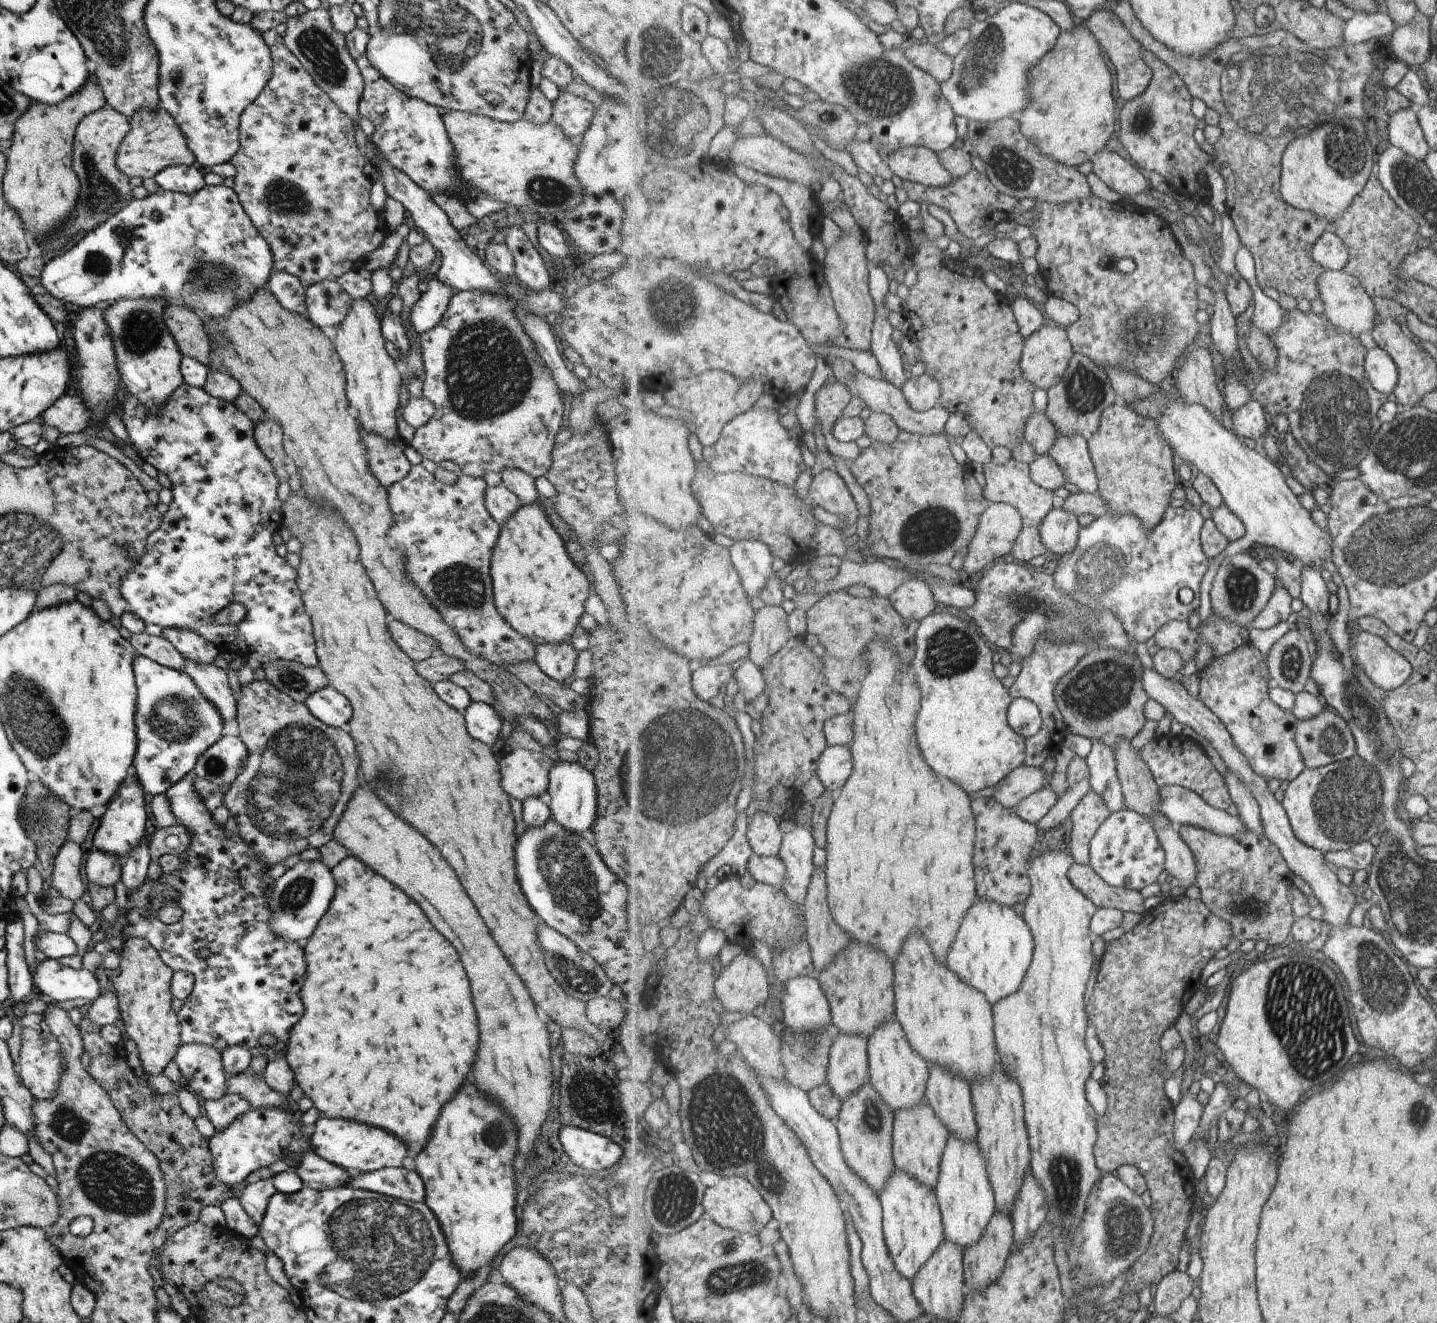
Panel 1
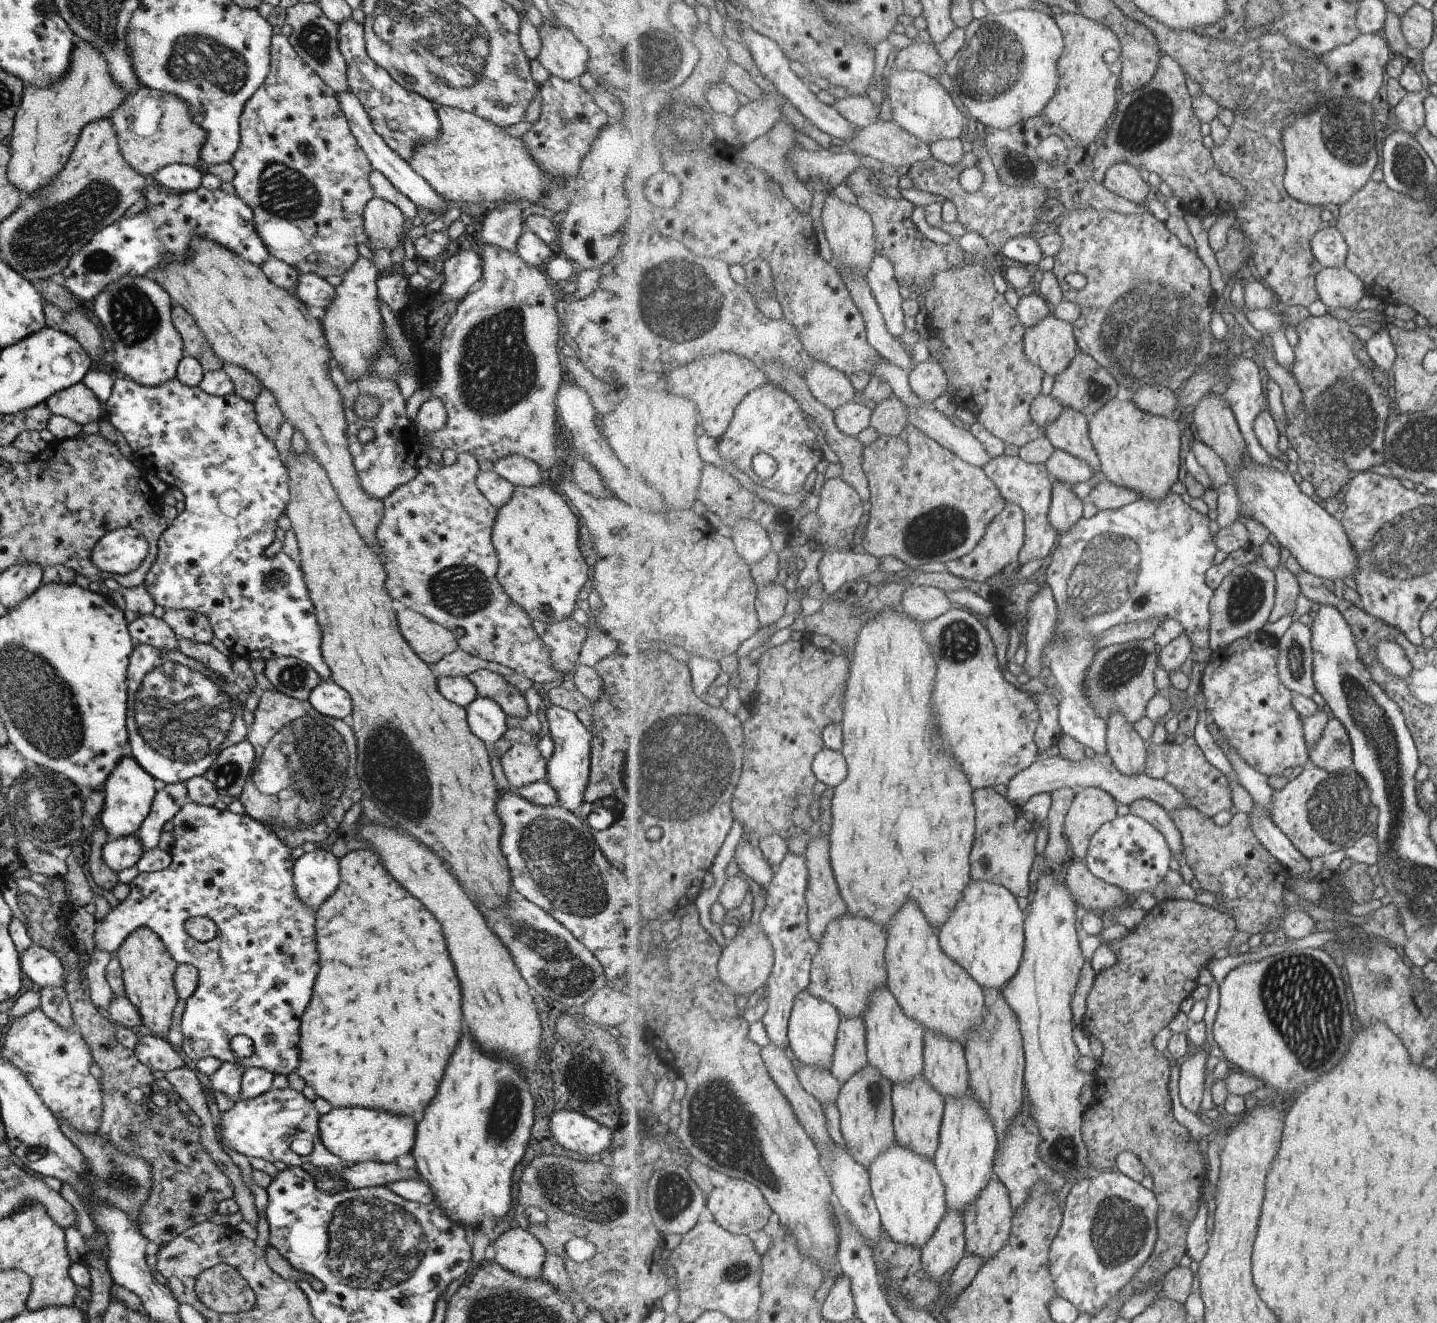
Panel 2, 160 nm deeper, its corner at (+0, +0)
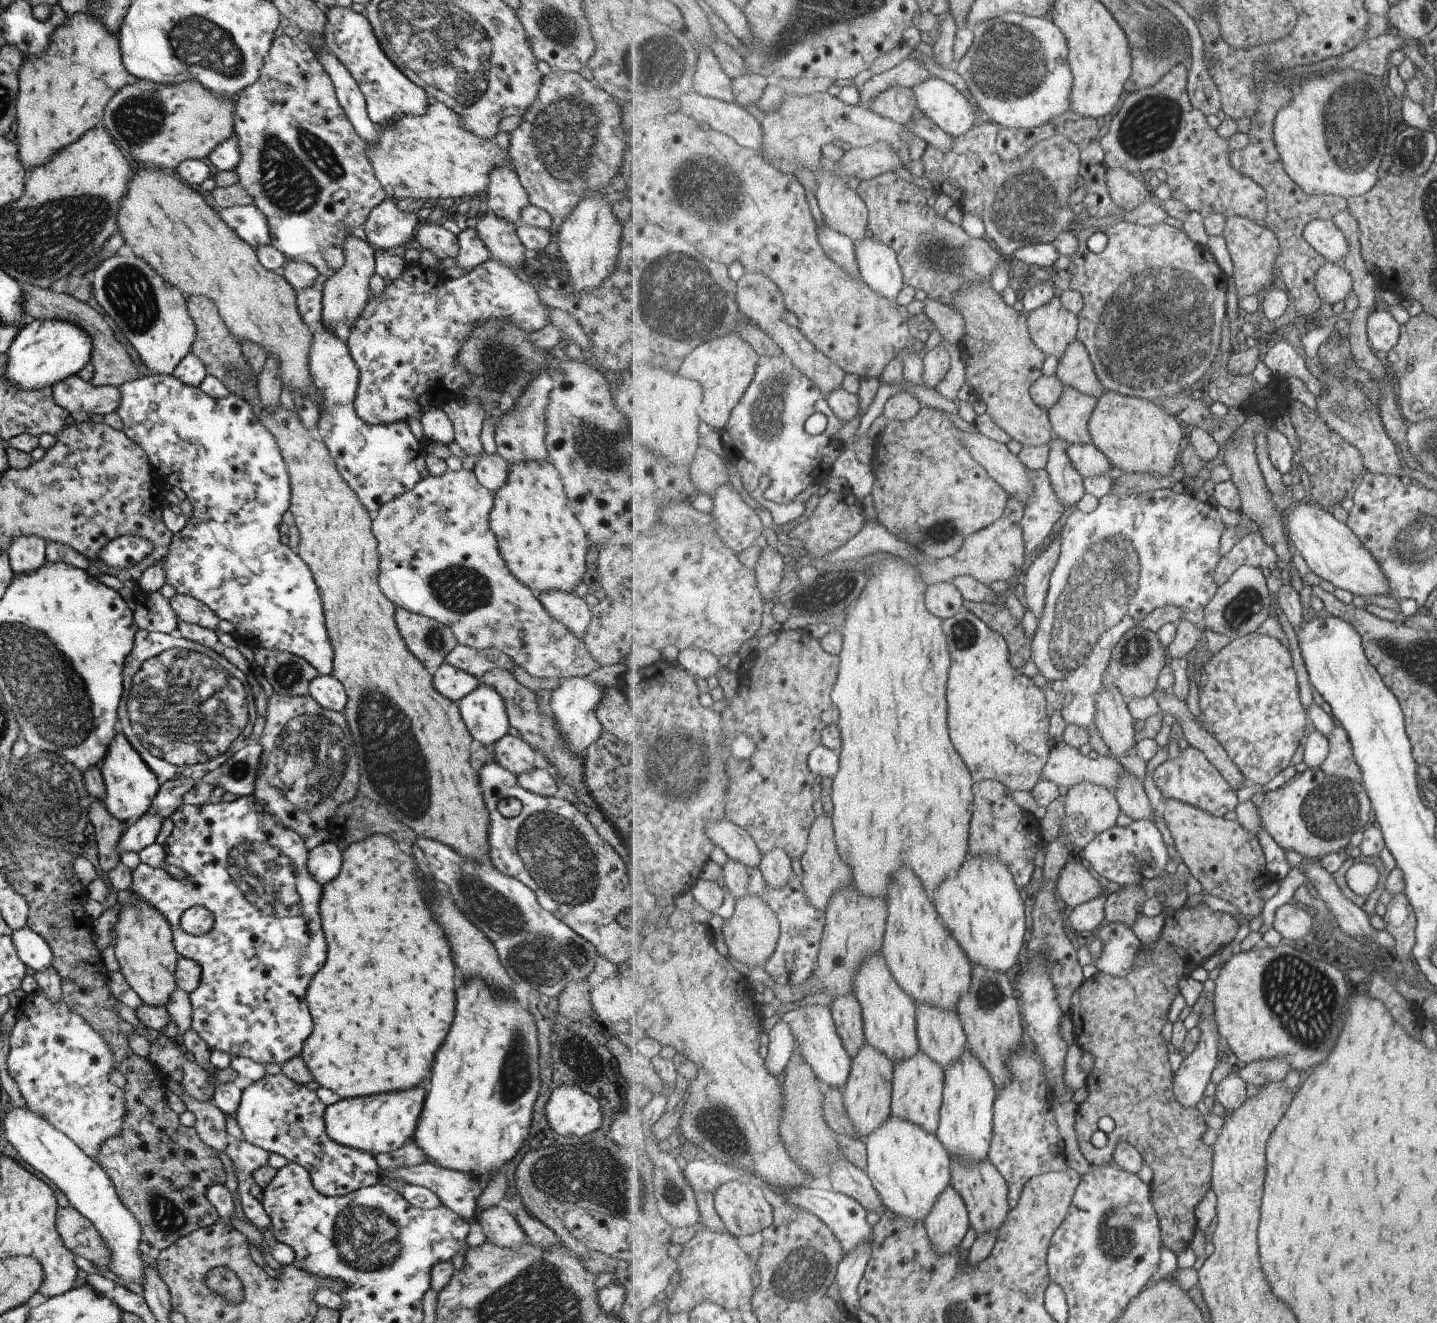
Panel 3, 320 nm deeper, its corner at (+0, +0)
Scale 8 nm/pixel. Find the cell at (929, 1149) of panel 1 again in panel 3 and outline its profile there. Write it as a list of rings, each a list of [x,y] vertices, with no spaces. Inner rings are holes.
[[[921,1050],[913,1058],[899,1062],[894,1070],[892,1115],[903,1120],[908,1119],[909,1122],[925,1128],[927,1132],[937,1135],[944,1105],[945,1082],[946,1074],[941,1064]]]

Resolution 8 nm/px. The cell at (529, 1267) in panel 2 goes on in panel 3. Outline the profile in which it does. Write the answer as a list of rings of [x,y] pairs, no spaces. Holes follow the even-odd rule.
[[[489,1206],[489,1208],[481,1208],[479,1214],[477,1214],[477,1229],[485,1237],[485,1242],[493,1244],[499,1248],[513,1248],[513,1246],[521,1246],[523,1242],[528,1241],[528,1237],[525,1236],[523,1228],[517,1224],[509,1214],[507,1210],[501,1208],[501,1206]]]

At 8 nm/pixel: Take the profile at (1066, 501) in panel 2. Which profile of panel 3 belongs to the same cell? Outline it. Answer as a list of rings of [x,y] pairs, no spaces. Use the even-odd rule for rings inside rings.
[[[1054,434],[1049,444],[1051,452],[1046,470],[1049,472],[1053,490],[1065,508],[1076,510],[1077,503],[1086,494],[1085,479],[1073,466],[1067,454],[1069,444],[1065,444],[1065,440]]]

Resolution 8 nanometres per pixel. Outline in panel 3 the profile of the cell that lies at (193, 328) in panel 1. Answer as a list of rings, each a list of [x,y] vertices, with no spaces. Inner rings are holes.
[[[191,294],[185,297],[185,308],[189,312],[189,318],[193,322],[195,328],[195,339],[191,344],[190,353],[195,356],[198,360],[201,360],[203,367],[205,368],[205,373],[210,376],[215,376],[223,382],[223,386],[229,390],[230,394],[235,394],[239,398],[245,398],[245,402],[251,406],[251,412],[257,416],[257,420],[261,422],[261,425],[273,436],[275,440],[278,452],[285,464],[288,480],[290,484],[290,502],[288,510],[293,515],[293,522],[297,530],[299,531],[299,543],[297,544],[297,555],[301,558],[301,561],[307,566],[310,571],[312,580],[317,588],[317,593],[319,594],[319,599],[322,603],[322,612],[324,616],[324,626],[327,628],[327,638],[333,652],[333,676],[341,682],[341,686],[345,686],[345,694],[347,694],[347,704],[343,708],[345,712],[345,720],[349,724],[349,732],[351,732],[351,738],[353,738],[353,748],[356,751],[356,760],[358,766],[358,792],[361,792],[365,798],[381,804],[387,812],[393,812],[393,816],[403,822],[405,826],[409,826],[415,834],[419,836],[427,836],[427,838],[433,838],[433,840],[441,840],[445,842],[447,846],[453,846],[453,850],[457,850],[457,856],[471,856],[475,862],[485,862],[488,858],[489,846],[488,846],[488,820],[487,810],[485,810],[485,804],[481,802],[481,790],[477,786],[477,774],[471,770],[469,762],[467,762],[467,756],[469,756],[469,744],[471,744],[471,736],[465,724],[461,721],[461,716],[459,710],[457,709],[457,704],[447,698],[441,696],[435,691],[432,684],[432,676],[428,674],[427,670],[419,664],[419,660],[414,658],[407,652],[401,636],[397,628],[395,628],[395,622],[393,622],[394,613],[397,608],[381,594],[379,586],[377,586],[378,578],[378,564],[379,564],[379,554],[377,553],[377,542],[373,537],[370,530],[370,519],[368,518],[368,511],[363,507],[363,504],[357,500],[357,496],[351,491],[351,488],[345,484],[341,479],[341,476],[337,473],[336,467],[334,466],[331,456],[329,456],[329,450],[325,447],[325,444],[320,441],[313,430],[306,430],[301,426],[299,418],[295,416],[295,411],[285,410],[281,405],[274,410],[273,413],[267,414],[259,400],[257,400],[257,390],[256,383],[257,378],[253,375],[249,364],[247,364],[246,359],[241,354],[240,344],[231,334],[229,330],[225,328],[225,324],[221,322],[219,314],[217,314],[217,308],[213,306],[213,302],[209,302],[209,298],[201,296],[201,294]]]

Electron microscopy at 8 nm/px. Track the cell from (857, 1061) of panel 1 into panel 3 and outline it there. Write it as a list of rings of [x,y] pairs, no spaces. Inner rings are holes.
[[[854,993],[843,998],[837,998],[831,1003],[833,1019],[837,1026],[838,1034],[847,1048],[849,1056],[855,1058],[865,1046],[866,1036],[862,1007]]]

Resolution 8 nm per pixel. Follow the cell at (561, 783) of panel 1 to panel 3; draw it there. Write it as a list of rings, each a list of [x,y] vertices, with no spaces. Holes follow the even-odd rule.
[[[582,677],[569,678],[562,680],[559,687],[549,697],[548,715],[555,722],[555,730],[557,730],[557,738],[561,740],[561,746],[565,746],[565,750],[569,750],[573,760],[577,760],[579,756],[583,757],[587,746],[592,744],[602,731],[593,714],[593,708],[597,706],[597,702],[601,700],[601,694],[603,694],[601,688],[602,686],[597,686]]]

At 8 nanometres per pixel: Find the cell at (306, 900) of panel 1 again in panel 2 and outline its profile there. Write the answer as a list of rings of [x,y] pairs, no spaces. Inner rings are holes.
[[[329,851],[304,853],[293,862],[292,882],[297,900],[316,911],[339,886],[337,859]]]

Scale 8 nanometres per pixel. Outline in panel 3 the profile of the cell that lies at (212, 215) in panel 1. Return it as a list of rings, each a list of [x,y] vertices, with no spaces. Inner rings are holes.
[[[253,205],[227,206],[227,208],[216,208],[215,212],[247,246],[252,249],[257,246],[269,245],[269,234],[265,216]]]

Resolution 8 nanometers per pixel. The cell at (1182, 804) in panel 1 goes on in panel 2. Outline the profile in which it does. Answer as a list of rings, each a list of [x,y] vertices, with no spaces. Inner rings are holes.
[[[1096,753],[1092,758],[1085,758],[1085,762],[1081,764],[1073,764],[1071,760],[1067,760],[1065,756],[1048,758],[1044,756],[1039,758],[1032,766],[1021,770],[1007,787],[1006,798],[1009,802],[1013,802],[1015,806],[1025,807],[1033,796],[1042,793],[1053,793],[1061,788],[1075,788],[1075,786],[1083,786],[1084,788],[1100,787],[1108,794],[1111,794],[1119,804],[1131,806],[1137,800],[1151,800],[1159,806],[1163,806],[1171,815],[1177,810],[1187,810],[1191,808],[1190,801],[1185,797],[1181,790],[1177,790],[1175,786],[1171,786],[1165,780],[1151,778],[1145,773],[1139,776],[1127,776],[1119,771],[1109,755],[1101,756]]]

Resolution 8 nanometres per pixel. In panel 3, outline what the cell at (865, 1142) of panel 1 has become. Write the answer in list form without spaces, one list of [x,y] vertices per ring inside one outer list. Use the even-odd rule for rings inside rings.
[[[867,1041],[865,1046],[861,1046],[859,1054],[852,1058],[851,1075],[843,1090],[844,1102],[852,1127],[863,1140],[869,1138],[869,1134],[879,1126],[883,1126],[883,1122],[887,1122],[892,1115],[894,1070],[895,1065],[889,1060],[889,1056],[867,1044]]]

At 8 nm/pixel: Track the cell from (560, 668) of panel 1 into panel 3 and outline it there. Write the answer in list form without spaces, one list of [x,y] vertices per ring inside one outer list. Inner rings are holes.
[[[549,590],[539,592],[536,598],[541,602],[543,610],[549,614],[549,618],[557,620],[561,626],[567,628],[567,632],[573,634],[573,638],[582,640],[585,628],[589,624],[589,607],[584,598],[578,598],[574,593]]]

